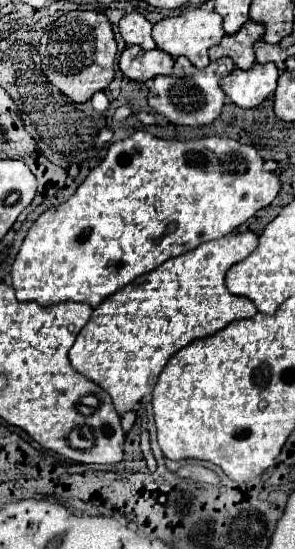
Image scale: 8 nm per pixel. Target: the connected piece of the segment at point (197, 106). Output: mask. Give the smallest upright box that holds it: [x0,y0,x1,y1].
[148,57,234,127]

